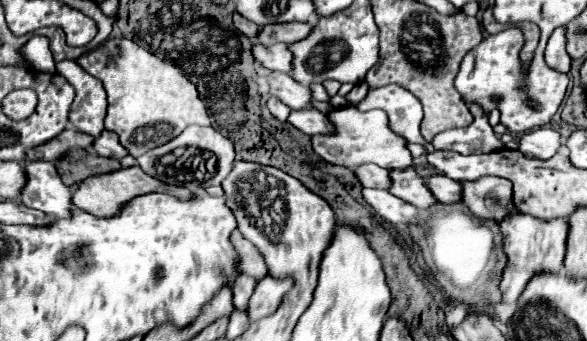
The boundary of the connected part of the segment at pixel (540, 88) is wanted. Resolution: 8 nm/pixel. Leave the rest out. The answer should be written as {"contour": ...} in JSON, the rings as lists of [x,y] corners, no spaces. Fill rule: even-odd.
{"contour":[[[516,26],[506,28],[494,36],[486,36],[474,50],[470,50],[464,56],[454,80],[455,88],[466,102],[478,102],[486,112],[498,108],[502,112],[500,120],[502,124],[508,126],[508,132],[518,132],[518,134],[548,124],[556,114],[558,106],[562,104],[568,88],[568,76],[556,72],[554,68],[548,68],[548,64],[544,62],[544,48],[546,48],[544,40],[540,40],[536,48],[530,72],[520,74],[522,44],[524,44],[524,36]],[[498,92],[508,92],[508,94],[498,94]],[[530,102],[538,102],[538,108],[532,108]]]}

